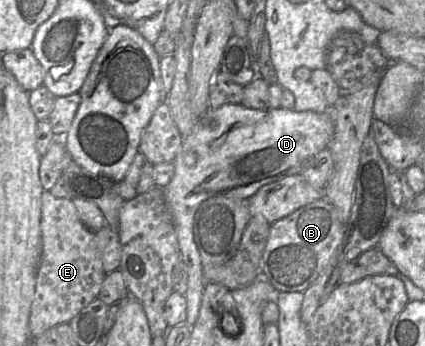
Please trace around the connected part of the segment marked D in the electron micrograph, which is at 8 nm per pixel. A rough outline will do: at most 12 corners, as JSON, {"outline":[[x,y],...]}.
{"outline":[[209,109],[163,188],[188,272],[184,324],[205,286],[201,203],[249,200],[327,148],[324,112]]}

